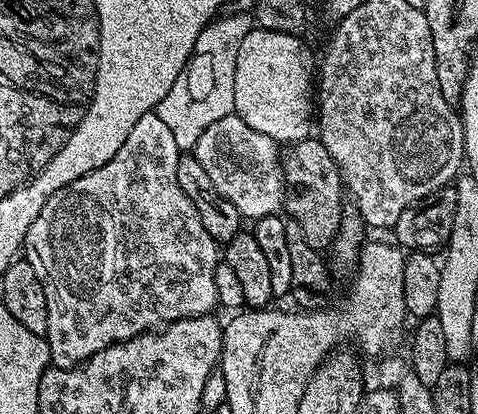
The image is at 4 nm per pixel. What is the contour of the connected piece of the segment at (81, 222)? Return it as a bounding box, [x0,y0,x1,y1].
[25,111,221,367]

